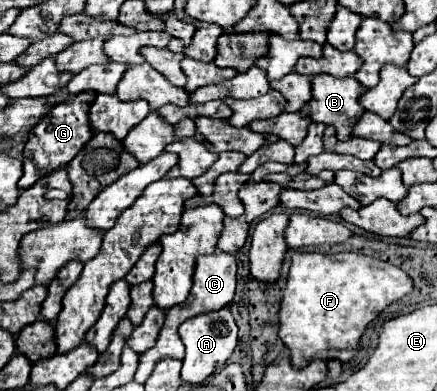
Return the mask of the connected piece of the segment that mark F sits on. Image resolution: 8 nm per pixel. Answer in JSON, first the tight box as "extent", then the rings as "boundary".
{"extent":[279,254,413,368],"boundary":[[[293,254],[287,286],[283,290],[281,310],[279,310],[279,338],[291,352],[291,364],[295,368],[305,368],[311,360],[341,360],[353,358],[359,348],[359,338],[365,326],[391,302],[397,302],[413,290],[411,278],[397,266],[363,254]]]}

